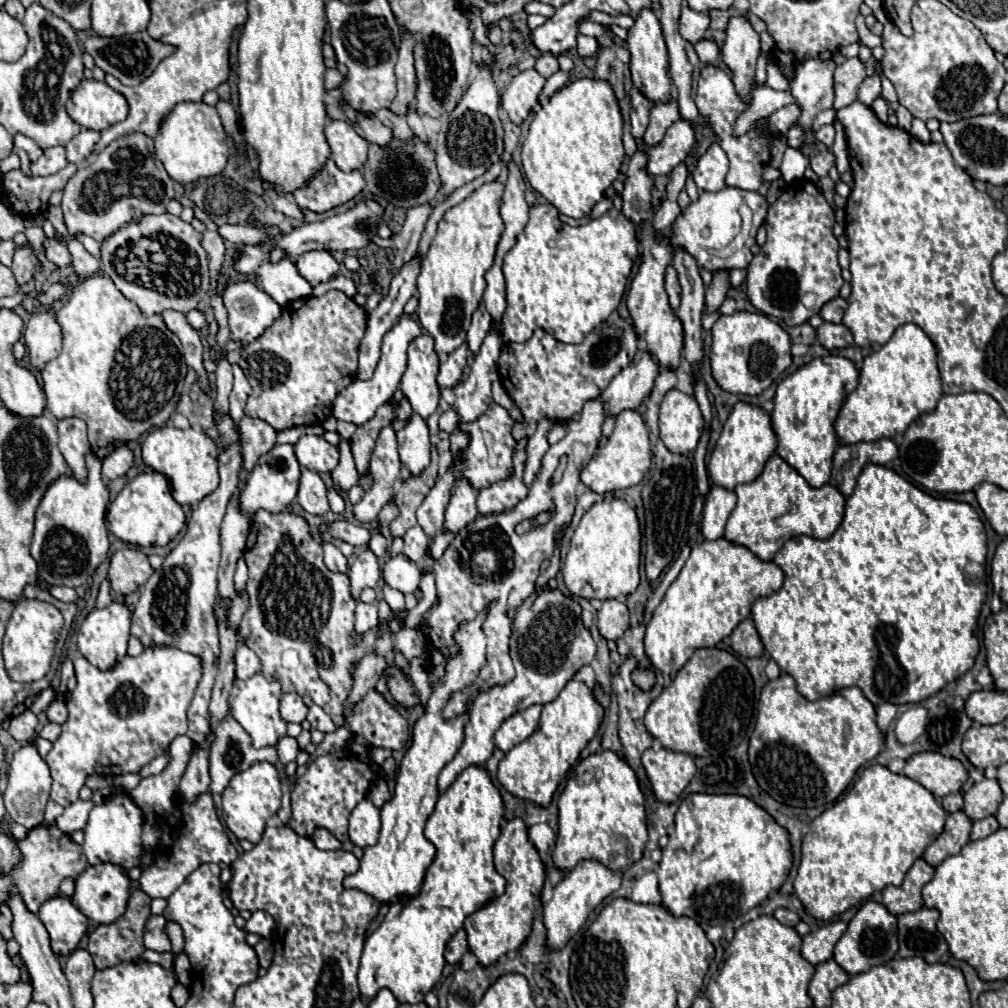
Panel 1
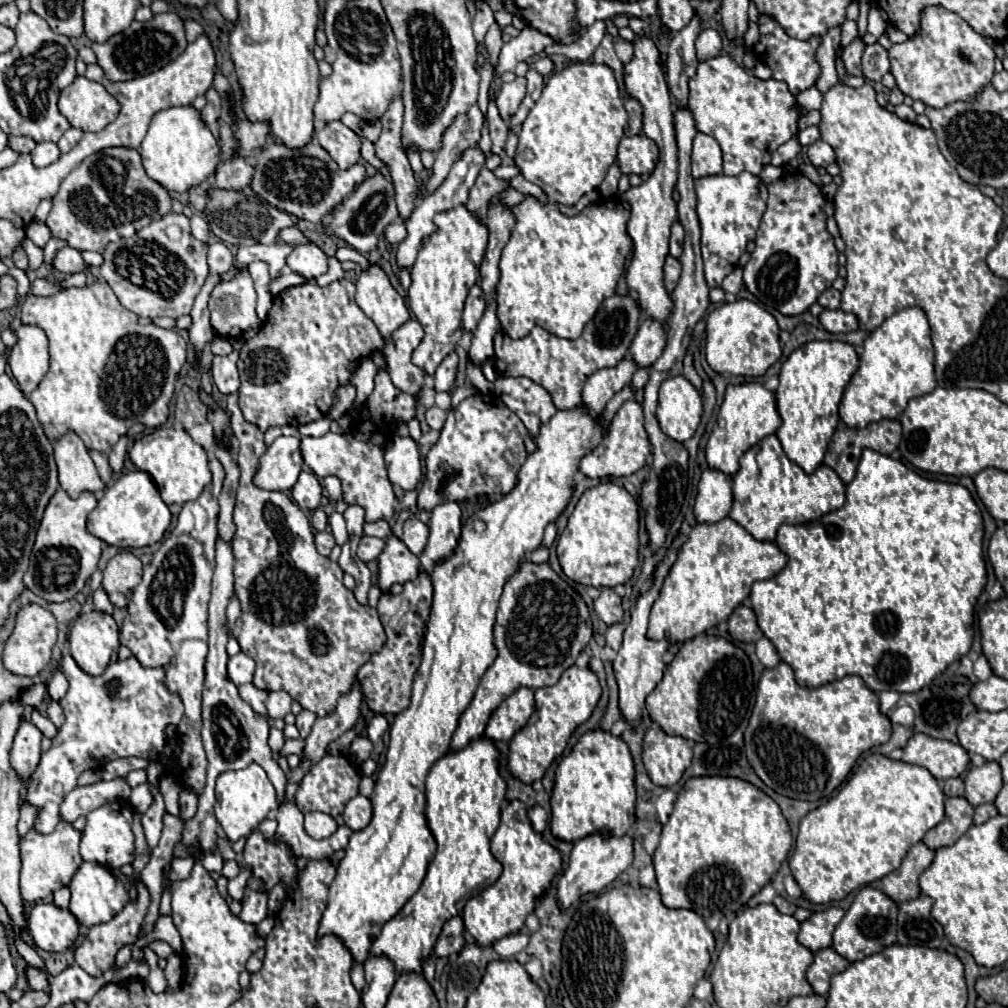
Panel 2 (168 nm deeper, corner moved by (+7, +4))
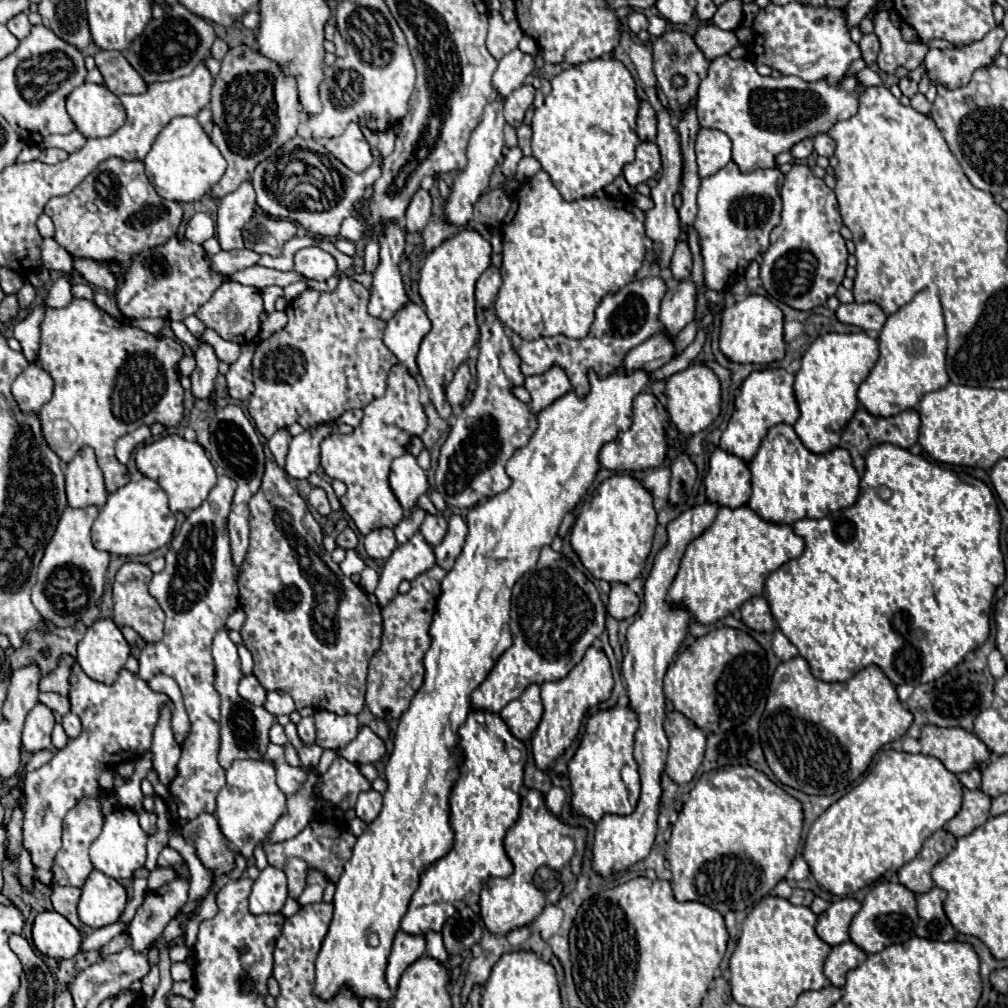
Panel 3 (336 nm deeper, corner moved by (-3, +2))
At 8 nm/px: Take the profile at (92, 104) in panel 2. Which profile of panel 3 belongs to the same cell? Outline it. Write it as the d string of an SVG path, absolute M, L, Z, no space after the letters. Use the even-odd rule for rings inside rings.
M84 82L66 98L66 110L76 130L86 138L112 136L126 122L126 112L118 96L106 86Z

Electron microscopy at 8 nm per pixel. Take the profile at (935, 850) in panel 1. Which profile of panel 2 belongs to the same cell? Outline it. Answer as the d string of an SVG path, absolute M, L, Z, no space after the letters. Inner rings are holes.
M948 798L944 820L938 826L934 826L924 836L922 842L932 850L954 844L972 826L972 816L974 816L974 806L970 806L964 798Z

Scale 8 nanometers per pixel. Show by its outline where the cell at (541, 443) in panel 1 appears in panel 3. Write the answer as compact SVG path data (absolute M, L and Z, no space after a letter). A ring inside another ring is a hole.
M552 366L544 374L528 376L524 382L524 388L532 396L530 406L532 406L532 412L536 414L542 408L550 406L556 398L564 396L568 390L572 390L572 384L564 374L564 370L560 370L560 366Z

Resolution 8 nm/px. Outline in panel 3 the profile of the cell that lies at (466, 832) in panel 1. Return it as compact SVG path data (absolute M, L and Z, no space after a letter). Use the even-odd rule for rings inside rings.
M472 710L468 714L464 726L460 728L460 748L464 752L464 764L460 766L460 778L450 794L450 822L456 834L454 846L446 856L432 862L420 874L418 888L412 894L406 916L402 918L402 930L408 934L426 934L430 930L442 930L442 924L448 920L448 916L456 912L454 900L462 900L470 890L480 890L484 880L492 876L510 876L514 870L504 850L504 836L520 814L520 790L524 764L528 760L528 748L522 740L512 736L500 714L488 714L486 710Z

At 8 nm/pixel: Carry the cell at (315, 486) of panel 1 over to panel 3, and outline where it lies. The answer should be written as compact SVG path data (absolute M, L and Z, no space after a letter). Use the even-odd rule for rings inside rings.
M314 488L310 492L310 496L308 496L308 502L310 502L310 506L314 506L318 510L320 516L330 516L332 514L328 498L326 498L326 492L322 488Z

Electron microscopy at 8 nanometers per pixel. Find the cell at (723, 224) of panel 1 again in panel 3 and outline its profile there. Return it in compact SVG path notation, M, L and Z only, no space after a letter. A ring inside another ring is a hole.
M728 162L722 170L716 174L702 178L700 190L698 190L698 214L694 220L694 228L700 238L700 252L704 260L704 282L710 290L724 292L730 290L740 278L744 278L744 272L748 264L768 250L768 236L780 222L780 210L782 210L782 198L780 198L780 184L784 176L778 168L766 168L766 170L754 170L754 172L740 172L736 162Z

